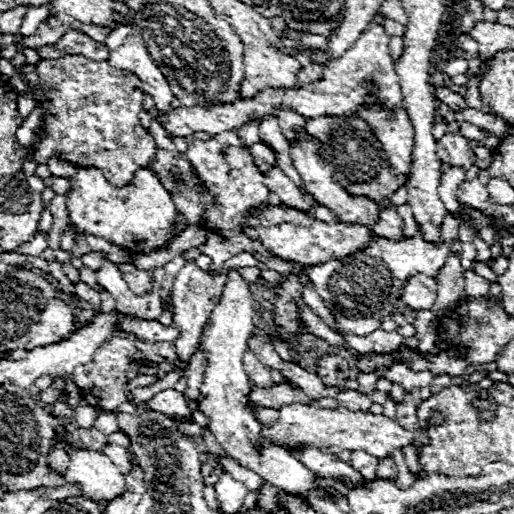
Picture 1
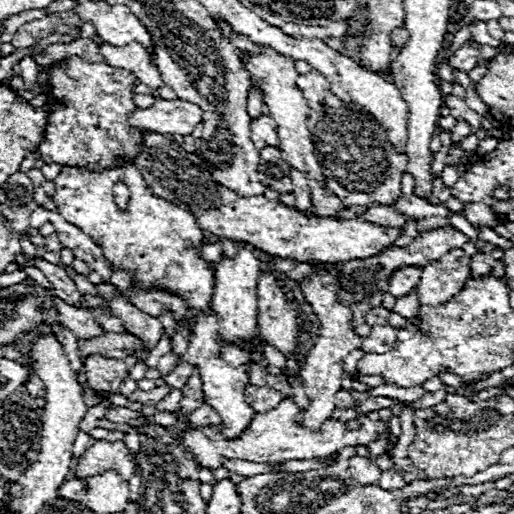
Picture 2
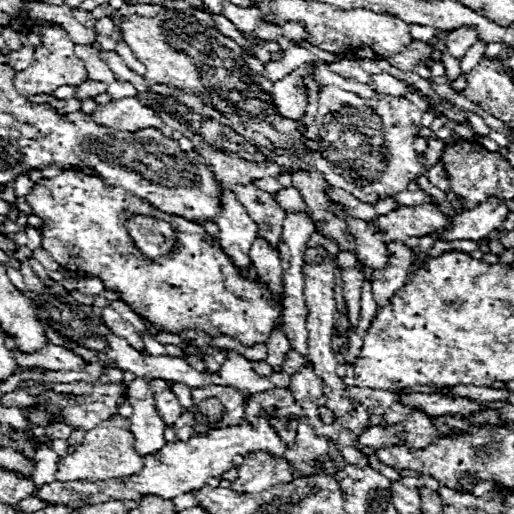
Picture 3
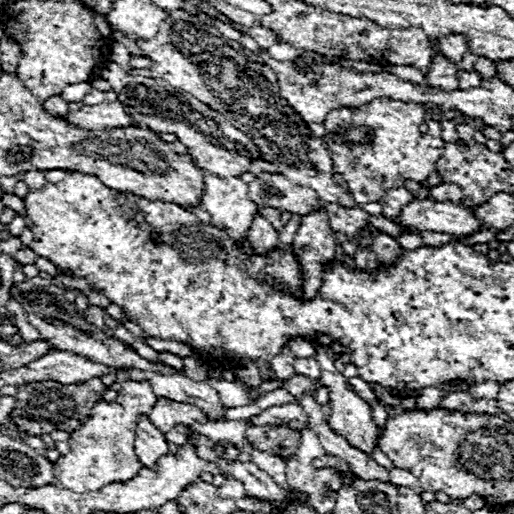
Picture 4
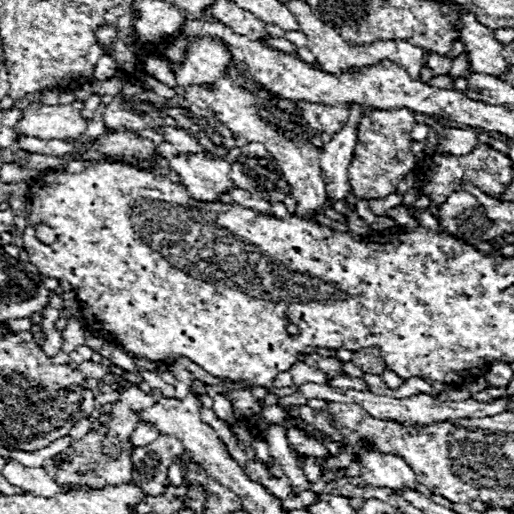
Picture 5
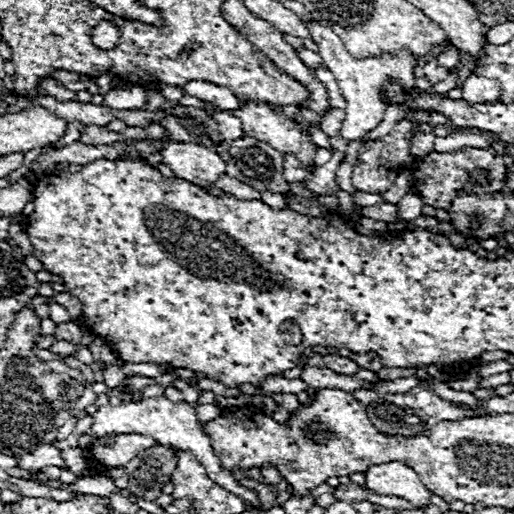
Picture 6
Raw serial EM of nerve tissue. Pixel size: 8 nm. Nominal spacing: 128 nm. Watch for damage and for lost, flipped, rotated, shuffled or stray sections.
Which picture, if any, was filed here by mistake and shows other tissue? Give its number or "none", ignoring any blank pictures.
none

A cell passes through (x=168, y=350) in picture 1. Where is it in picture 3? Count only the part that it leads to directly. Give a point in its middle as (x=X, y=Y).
(x=57, y=359)

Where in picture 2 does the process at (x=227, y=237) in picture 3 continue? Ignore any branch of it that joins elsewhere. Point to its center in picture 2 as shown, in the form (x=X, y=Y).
(x=220, y=347)

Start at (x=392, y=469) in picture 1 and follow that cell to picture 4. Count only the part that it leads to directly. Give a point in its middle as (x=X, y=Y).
(x=411, y=509)

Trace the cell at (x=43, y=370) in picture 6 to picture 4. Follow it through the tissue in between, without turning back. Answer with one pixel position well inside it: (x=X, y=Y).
(x=40, y=408)

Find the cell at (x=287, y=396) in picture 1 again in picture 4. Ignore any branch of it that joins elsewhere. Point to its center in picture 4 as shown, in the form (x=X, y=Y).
(x=181, y=388)

